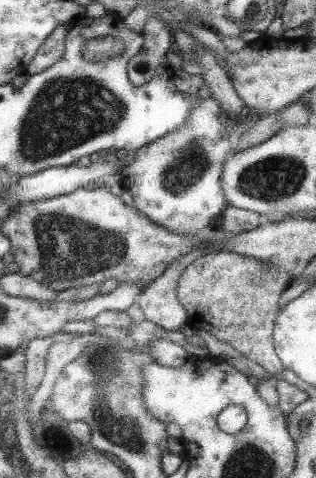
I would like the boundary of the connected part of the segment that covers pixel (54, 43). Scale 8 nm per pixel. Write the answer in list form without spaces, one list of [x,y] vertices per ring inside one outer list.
[[[57,25],[53,32],[45,37],[45,40],[37,47],[35,55],[29,61],[26,70],[24,71],[27,76],[37,74],[45,67],[55,63],[61,55],[63,55],[64,36],[67,30],[65,25]]]

